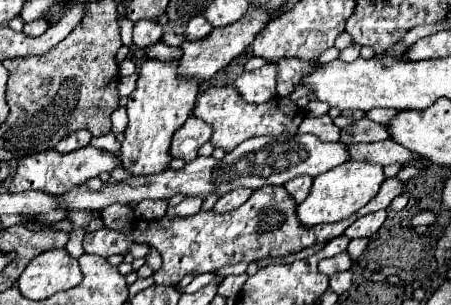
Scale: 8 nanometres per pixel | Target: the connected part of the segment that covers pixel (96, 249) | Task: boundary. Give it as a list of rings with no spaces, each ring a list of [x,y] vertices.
[[[385,179],[381,185],[381,191],[377,197],[373,197],[363,211],[355,213],[351,219],[323,225],[323,227],[301,227],[295,215],[295,199],[287,195],[285,187],[263,187],[263,191],[253,191],[251,197],[237,207],[235,211],[229,211],[227,215],[215,215],[213,211],[199,211],[193,217],[163,217],[157,221],[135,221],[133,229],[127,233],[111,231],[107,227],[87,233],[83,239],[85,253],[95,253],[101,257],[109,255],[125,255],[131,247],[131,243],[145,243],[159,251],[163,265],[159,271],[153,273],[153,279],[157,285],[177,285],[185,275],[201,275],[207,271],[217,271],[225,265],[235,265],[239,261],[251,263],[265,257],[287,257],[293,255],[309,245],[333,239],[341,235],[355,219],[367,213],[375,213],[379,209],[387,209],[389,203],[403,193],[403,183],[397,179]]]

